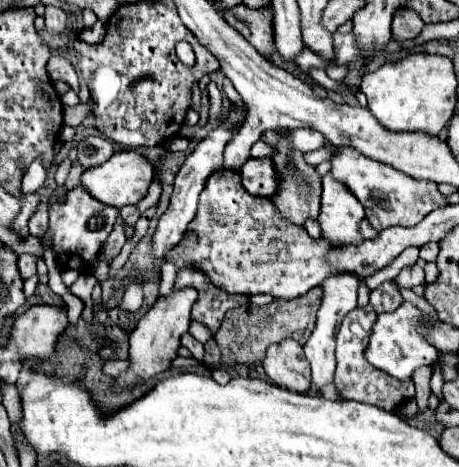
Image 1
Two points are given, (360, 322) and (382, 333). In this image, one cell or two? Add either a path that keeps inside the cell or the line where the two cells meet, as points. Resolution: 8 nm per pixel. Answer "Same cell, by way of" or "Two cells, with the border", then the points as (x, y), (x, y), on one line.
Two cells, with the border (378, 315), (377, 321), (371, 330), (369, 345), (364, 353), (364, 357), (375, 368), (386, 372), (397, 380), (407, 381), (412, 379)

